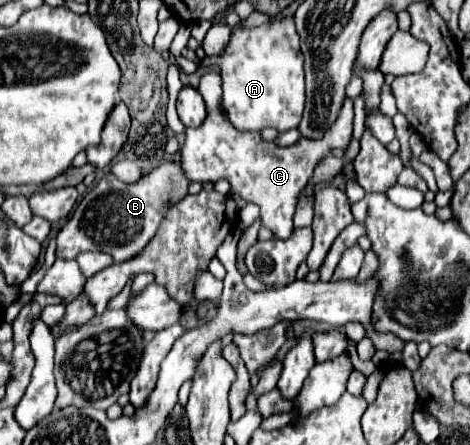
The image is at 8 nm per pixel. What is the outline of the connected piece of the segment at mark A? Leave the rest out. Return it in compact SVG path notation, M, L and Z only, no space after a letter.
M293 18L273 20L253 30L237 30L221 56L205 58L203 62L205 66L221 66L223 106L237 130L275 128L287 132L299 126L305 108L305 76Z

